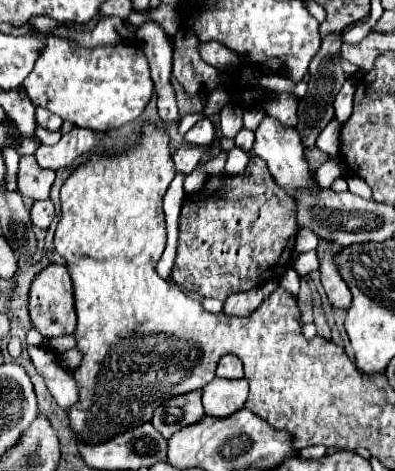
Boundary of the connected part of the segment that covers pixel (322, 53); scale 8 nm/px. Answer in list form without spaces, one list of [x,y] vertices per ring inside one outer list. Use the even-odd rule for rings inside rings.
[[[331,33],[329,37],[325,37],[321,41],[321,49],[319,49],[319,53],[313,57],[313,61],[309,65],[309,75],[311,75],[309,89],[307,89],[307,95],[299,99],[299,111],[297,111],[297,115],[299,115],[297,131],[299,131],[301,143],[303,143],[305,149],[315,147],[315,139],[327,127],[327,123],[335,117],[333,101],[335,101],[337,91],[345,83],[345,73],[343,73],[343,67],[341,67],[341,45],[343,45],[341,33]]]

